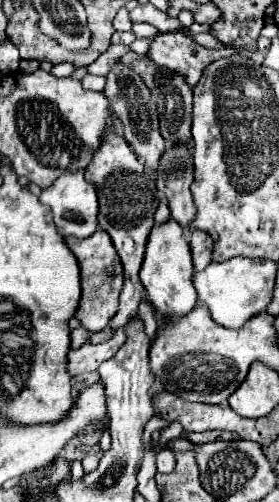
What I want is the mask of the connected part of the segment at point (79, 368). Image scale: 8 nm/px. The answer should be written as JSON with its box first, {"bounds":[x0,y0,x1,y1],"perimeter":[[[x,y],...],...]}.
{"bounds":[68,327,126,375],"perimeter":[[[120,327],[114,331],[112,339],[106,339],[98,345],[84,343],[80,349],[70,349],[68,353],[68,373],[80,375],[80,373],[92,373],[100,367],[100,363],[108,361],[116,355],[116,351],[126,343],[126,327]]]}

